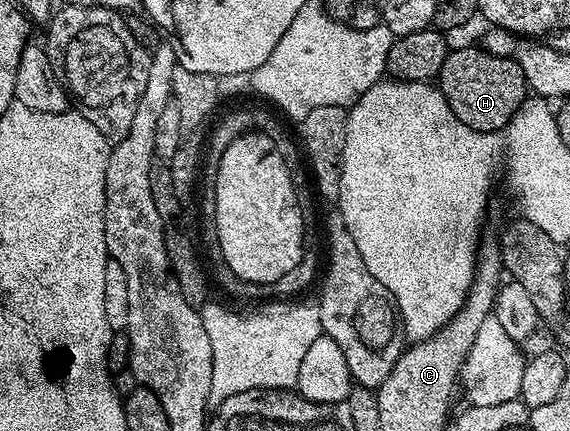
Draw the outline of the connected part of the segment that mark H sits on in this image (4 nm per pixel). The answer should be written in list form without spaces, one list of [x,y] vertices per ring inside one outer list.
[[[479,45],[448,50],[437,86],[449,109],[453,109],[455,116],[474,131],[503,131],[529,97],[521,65],[512,59],[497,57]]]

